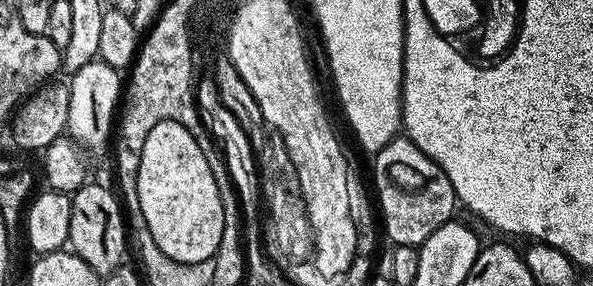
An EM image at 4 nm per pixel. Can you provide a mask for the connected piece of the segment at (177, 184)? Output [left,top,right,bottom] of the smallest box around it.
[136,120,224,264]

